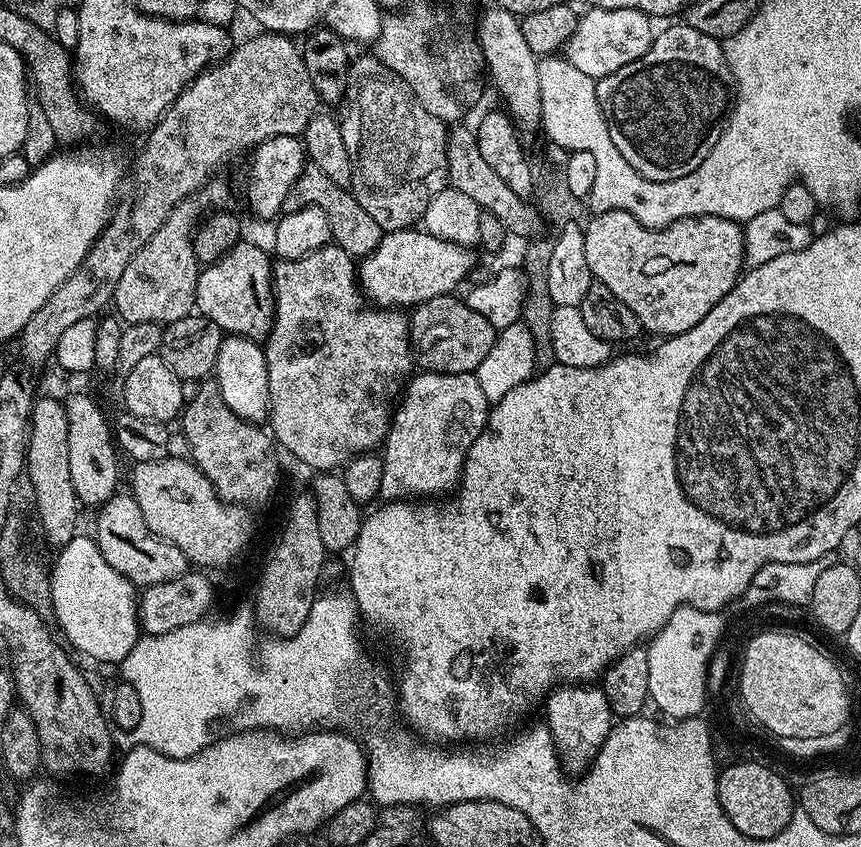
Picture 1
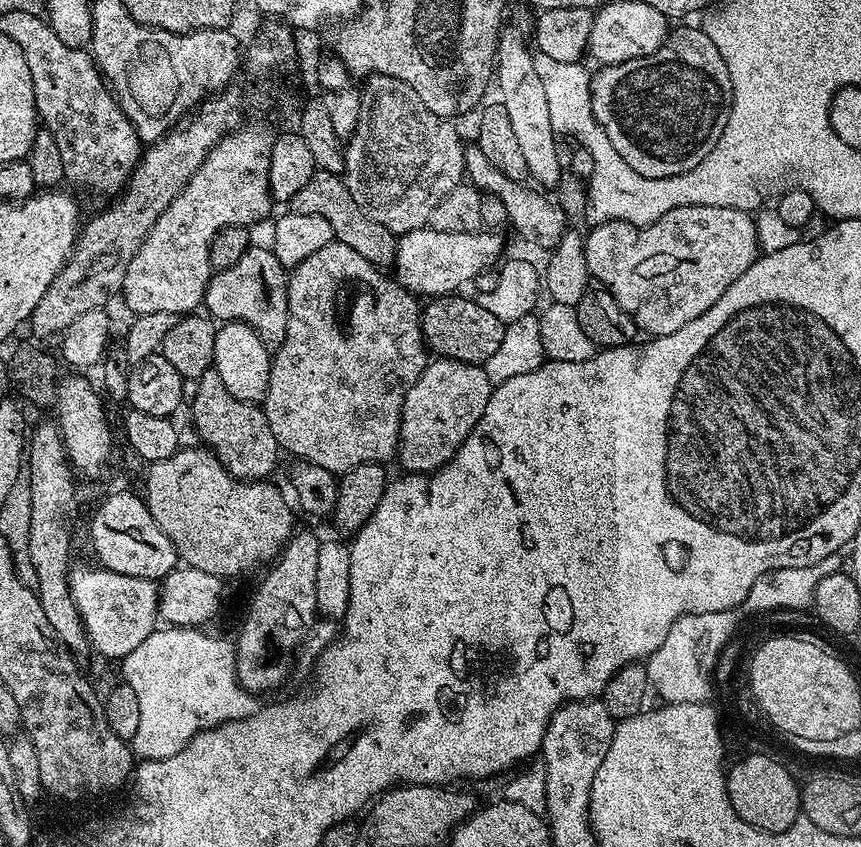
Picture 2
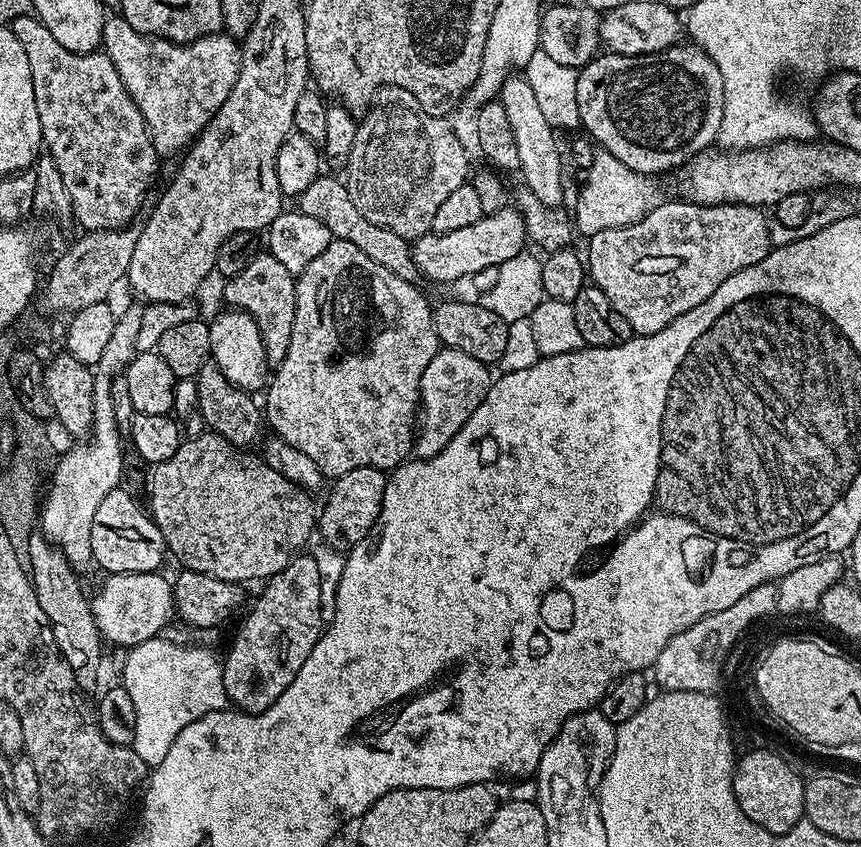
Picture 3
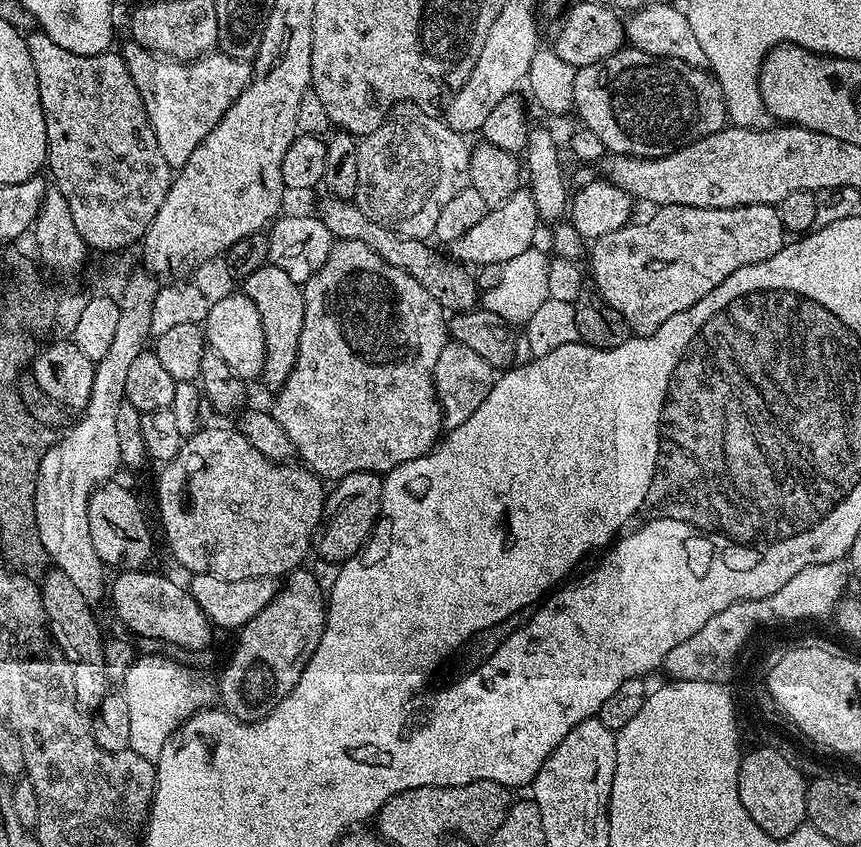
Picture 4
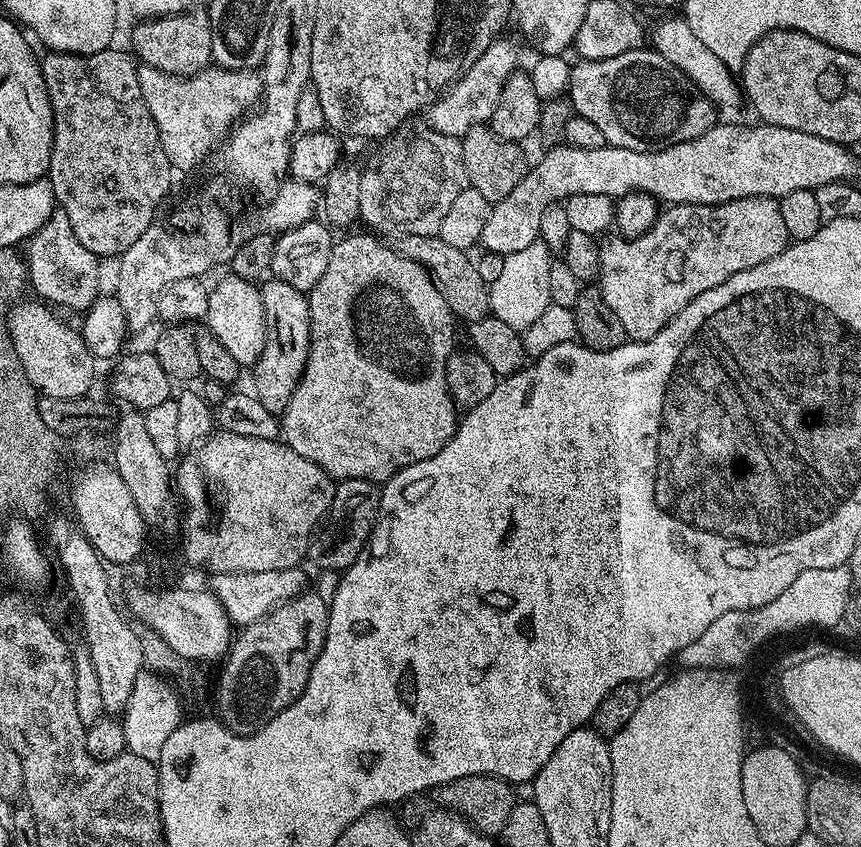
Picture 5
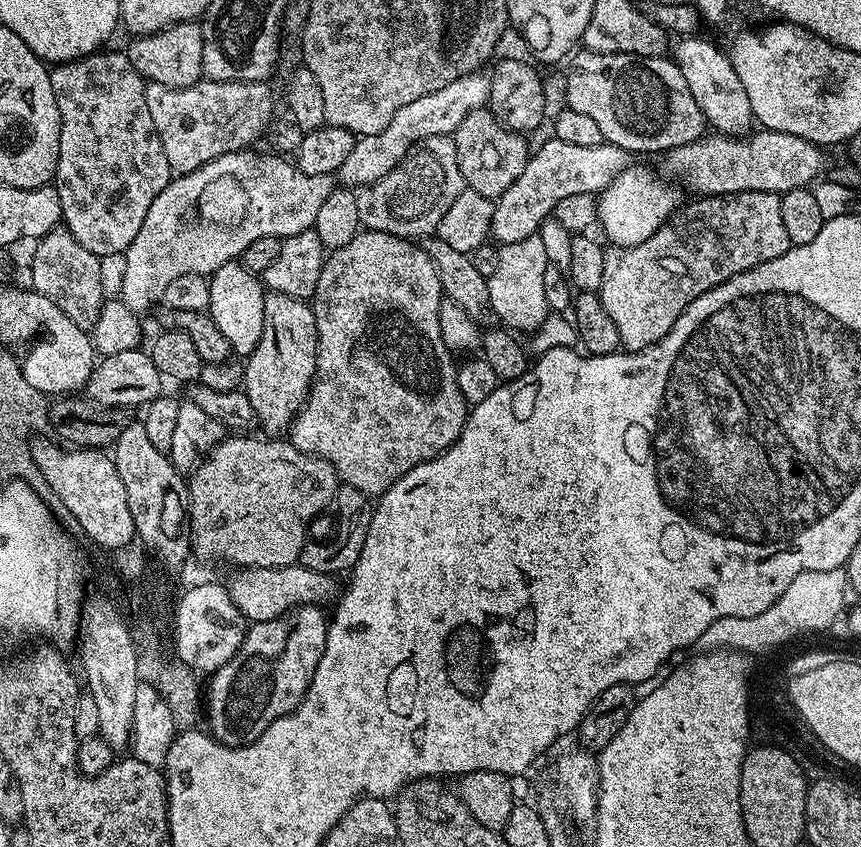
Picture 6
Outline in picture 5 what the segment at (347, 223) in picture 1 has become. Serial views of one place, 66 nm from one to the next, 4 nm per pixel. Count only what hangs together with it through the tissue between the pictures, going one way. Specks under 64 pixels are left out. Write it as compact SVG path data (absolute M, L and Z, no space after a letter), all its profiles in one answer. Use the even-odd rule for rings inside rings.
M438 234L435 236L405 236L399 241L398 248L405 256L421 264L432 275L432 281L438 286L442 298L448 304L448 311L453 317L461 316L465 322L471 322L489 315L489 285L486 283L486 276L484 280L483 274L468 261L469 253L465 249L442 242Z

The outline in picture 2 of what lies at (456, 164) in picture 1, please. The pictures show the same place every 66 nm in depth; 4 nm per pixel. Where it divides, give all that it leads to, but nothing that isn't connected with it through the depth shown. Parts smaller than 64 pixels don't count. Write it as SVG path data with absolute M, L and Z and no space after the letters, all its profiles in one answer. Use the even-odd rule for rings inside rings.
M475 142L469 143L464 149L464 175L467 183L480 189L481 193L498 198L498 202L502 202L502 206L506 208L510 228L513 228L526 243L550 250L564 237L570 220L556 204L555 199L548 197L547 200L543 191L535 187L527 188L527 183L514 178L506 178L502 170L497 170L495 166L490 166L490 162L486 162L486 154L482 154L479 144Z

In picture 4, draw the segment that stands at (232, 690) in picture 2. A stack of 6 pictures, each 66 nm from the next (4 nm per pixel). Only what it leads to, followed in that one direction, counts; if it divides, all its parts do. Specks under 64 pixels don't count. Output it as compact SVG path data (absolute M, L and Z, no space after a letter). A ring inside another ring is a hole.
M140 654L123 669L124 688L122 695L126 698L126 706L130 710L130 750L150 761L157 760L162 754L162 746L181 726L193 716L213 703L218 696L218 688L212 684L191 663L181 663L171 655Z

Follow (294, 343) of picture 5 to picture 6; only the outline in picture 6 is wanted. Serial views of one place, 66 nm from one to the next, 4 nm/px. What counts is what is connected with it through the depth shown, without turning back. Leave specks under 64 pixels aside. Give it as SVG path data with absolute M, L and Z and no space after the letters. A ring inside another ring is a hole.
M268 292L264 297L264 325L262 338L258 346L246 358L242 391L250 398L254 406L255 423L265 428L265 433L280 434L296 418L296 413L304 407L308 398L308 389L316 378L316 319L312 313L311 303L290 298L290 294Z

